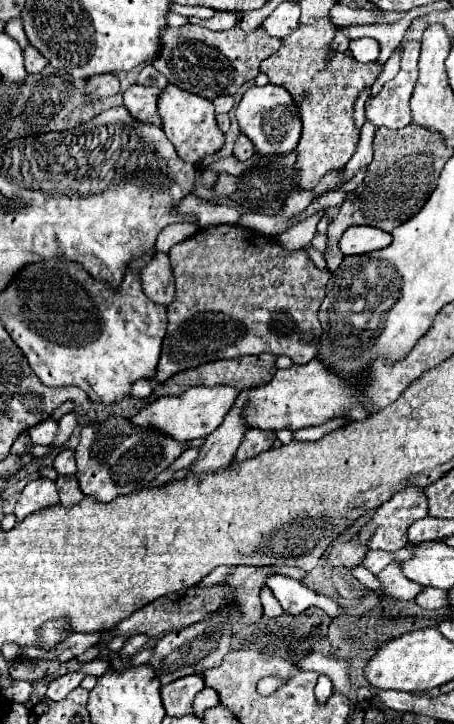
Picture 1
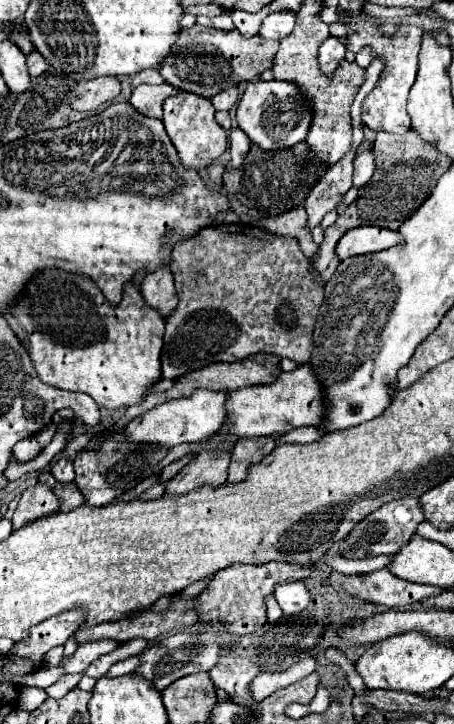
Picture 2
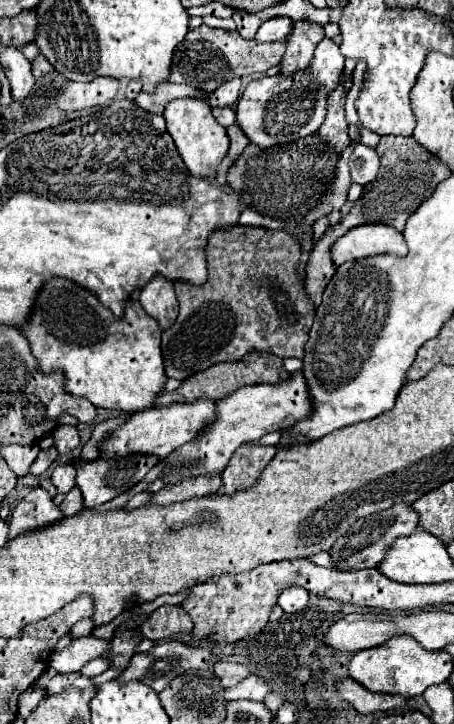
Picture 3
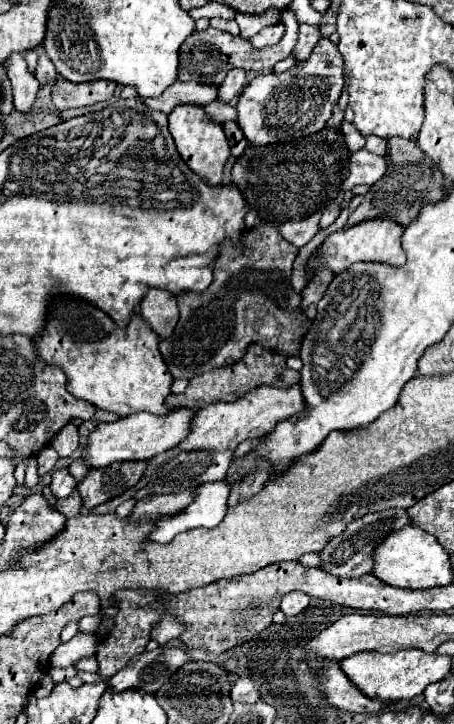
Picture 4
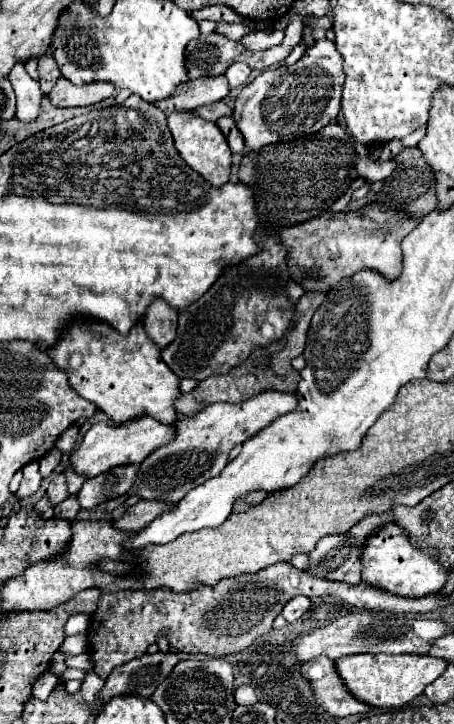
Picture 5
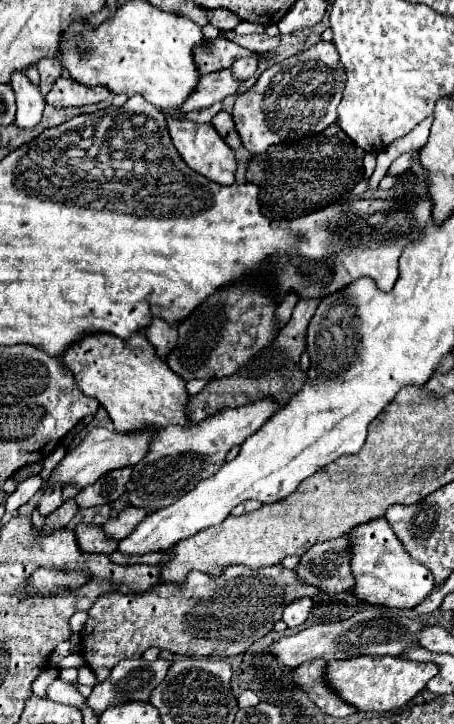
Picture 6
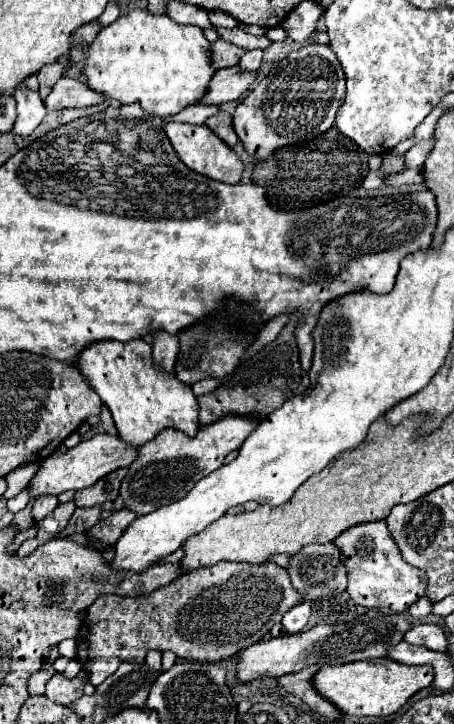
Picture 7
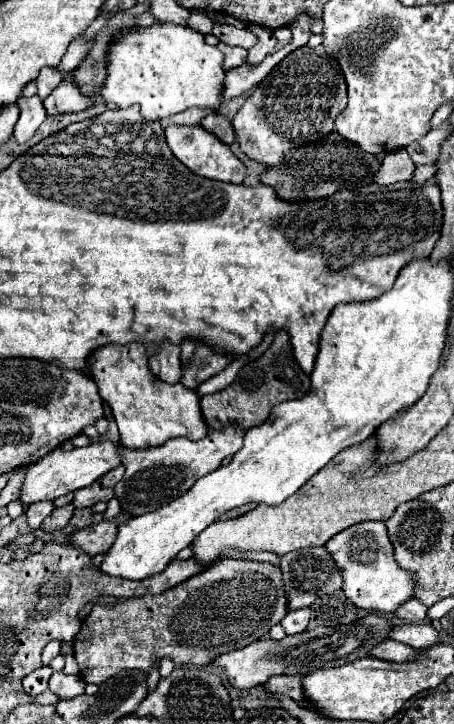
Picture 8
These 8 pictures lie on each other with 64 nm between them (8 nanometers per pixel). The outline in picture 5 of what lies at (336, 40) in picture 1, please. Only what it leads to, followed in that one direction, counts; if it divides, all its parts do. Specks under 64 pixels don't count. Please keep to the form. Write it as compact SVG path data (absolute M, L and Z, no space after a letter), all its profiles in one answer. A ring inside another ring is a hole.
M326 38L318 40L296 64L282 64L278 68L264 70L242 88L232 114L238 130L244 136L246 148L260 150L262 146L296 140L328 126L340 112L342 84L344 72L340 54L336 52L334 42Z

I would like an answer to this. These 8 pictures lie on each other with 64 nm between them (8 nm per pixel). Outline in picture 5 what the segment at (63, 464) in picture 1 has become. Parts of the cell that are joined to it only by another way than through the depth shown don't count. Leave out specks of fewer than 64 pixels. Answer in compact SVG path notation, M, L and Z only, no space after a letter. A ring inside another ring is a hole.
M56 474L56 476L52 478L46 494L48 494L48 500L52 502L52 506L56 506L56 504L60 504L62 500L66 500L66 498L68 498L68 492L66 492L66 476L64 476L64 474Z

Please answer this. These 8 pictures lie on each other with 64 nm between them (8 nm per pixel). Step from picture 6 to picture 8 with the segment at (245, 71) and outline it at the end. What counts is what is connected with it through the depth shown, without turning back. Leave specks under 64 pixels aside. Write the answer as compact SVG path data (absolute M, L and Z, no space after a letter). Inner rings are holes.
M246 24L248 30L252 30L252 34L258 38L256 44L248 50L248 62L250 64L258 64L262 62L268 54L274 52L276 48L276 38L274 38L274 32L272 28L264 28L262 24Z

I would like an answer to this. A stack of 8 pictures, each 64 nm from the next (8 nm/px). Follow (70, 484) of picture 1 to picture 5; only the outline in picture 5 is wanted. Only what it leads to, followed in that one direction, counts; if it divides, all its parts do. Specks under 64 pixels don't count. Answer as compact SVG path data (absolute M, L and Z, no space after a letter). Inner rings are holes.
M68 496L62 504L58 504L58 506L54 508L54 518L62 518L62 520L72 522L72 520L76 518L78 510L80 510L80 504L78 504L76 496Z

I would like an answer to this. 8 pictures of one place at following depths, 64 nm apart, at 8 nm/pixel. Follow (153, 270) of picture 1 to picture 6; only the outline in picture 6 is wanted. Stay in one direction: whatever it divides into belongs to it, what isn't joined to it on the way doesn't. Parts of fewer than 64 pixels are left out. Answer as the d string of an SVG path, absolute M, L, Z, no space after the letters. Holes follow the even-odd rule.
M154 318L152 324L146 328L146 338L156 348L156 354L162 360L166 360L168 354L172 352L172 348L176 348L178 332L176 332L176 326L166 324L162 318Z

